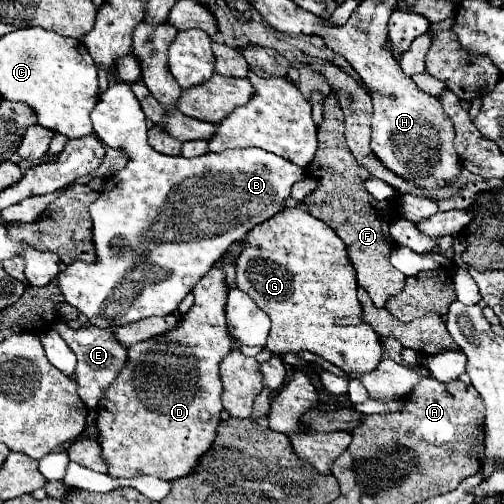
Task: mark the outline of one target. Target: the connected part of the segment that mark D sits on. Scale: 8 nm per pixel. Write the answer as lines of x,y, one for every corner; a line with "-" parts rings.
212,267
212,271
208,271
198,285
192,289
192,295
196,299
196,303
192,305
192,309
188,313
180,315
180,325
176,325
176,329
170,329
168,333
162,333
160,337
152,337
148,341
136,343
128,347
128,359
124,369
120,371
120,375
110,383
110,387
104,391
104,395
100,397
100,407
110,411
114,415
114,419
98,419
98,431
100,431
100,445
102,445
102,457
104,461
110,465
108,475
112,477
138,477
138,475
158,475
160,479
180,479
186,477
188,473
194,473
200,457
210,449
214,437
216,437
216,427
220,423
220,411
222,407
222,379
220,379
220,361
232,351
232,339
226,333
226,317
224,317
224,301
228,295
228,287
226,287
226,279
224,279
224,271

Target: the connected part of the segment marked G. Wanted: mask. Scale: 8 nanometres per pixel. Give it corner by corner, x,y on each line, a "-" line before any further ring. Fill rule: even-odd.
300,207
284,209
276,217
256,225
256,229
248,233
244,251
236,259
236,285
240,291
248,293
252,301
272,319
266,349
270,349
274,355
310,351
346,373
370,373
380,363
380,337
376,335
376,331
372,331
370,325
362,323
354,327
334,323
342,317
360,317
362,311
356,299
356,269
348,261
346,245
328,225
324,225
324,221
312,217

